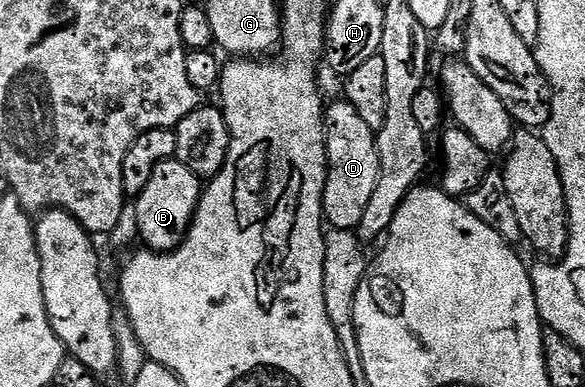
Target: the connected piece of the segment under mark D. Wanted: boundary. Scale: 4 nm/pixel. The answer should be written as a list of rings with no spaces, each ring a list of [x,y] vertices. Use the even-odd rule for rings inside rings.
[[[338,101],[324,108],[325,156],[329,162],[325,173],[325,192],[321,209],[323,219],[334,231],[353,231],[363,221],[371,193],[379,181],[379,153],[377,137],[367,121],[355,113],[355,105]]]

